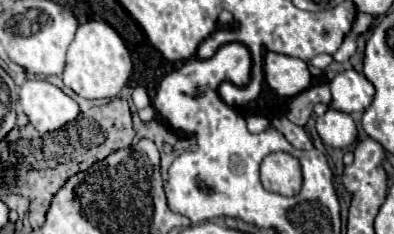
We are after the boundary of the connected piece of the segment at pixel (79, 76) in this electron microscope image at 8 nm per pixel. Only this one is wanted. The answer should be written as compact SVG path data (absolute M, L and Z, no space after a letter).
M90 20L78 26L72 44L68 46L62 80L82 98L114 98L126 86L132 74L132 60L122 37L104 20Z

